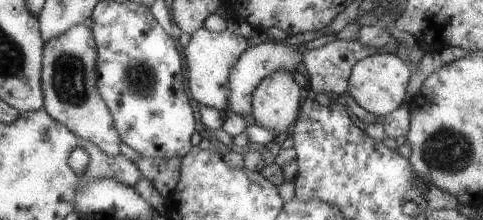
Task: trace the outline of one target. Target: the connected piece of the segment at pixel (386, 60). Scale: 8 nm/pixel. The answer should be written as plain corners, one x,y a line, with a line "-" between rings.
376,53
360,59
352,67
347,80
347,93
361,108
383,118
407,99
406,87
412,68
394,53

